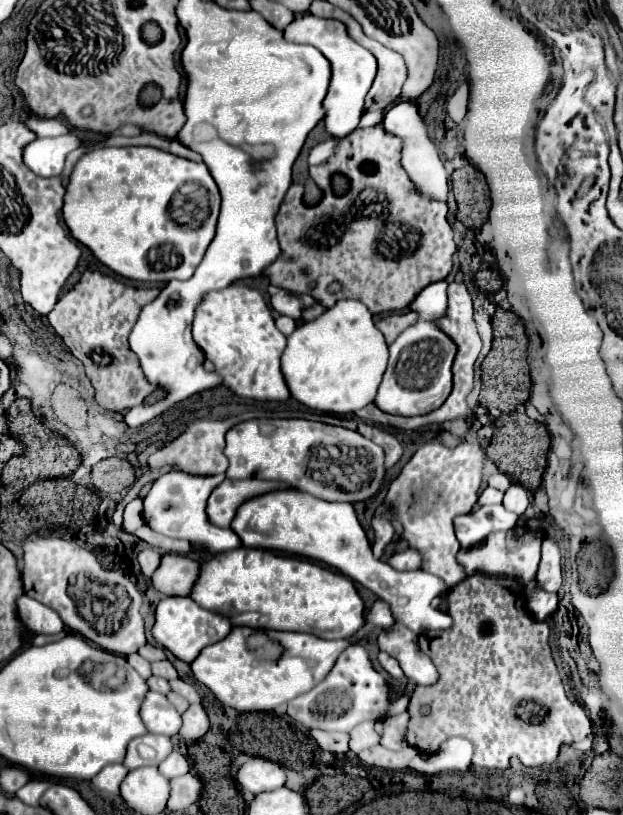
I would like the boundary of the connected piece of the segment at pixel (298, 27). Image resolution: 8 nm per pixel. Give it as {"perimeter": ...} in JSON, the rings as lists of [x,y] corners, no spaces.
{"perimeter":[[[310,13],[298,15],[286,29],[284,29],[286,41],[292,43],[308,43],[314,45],[332,65],[332,79],[328,93],[324,97],[324,129],[332,137],[346,137],[358,127],[358,121],[364,113],[364,97],[376,77],[376,59],[374,55],[358,45],[346,31],[344,23],[336,19],[322,19]]]}

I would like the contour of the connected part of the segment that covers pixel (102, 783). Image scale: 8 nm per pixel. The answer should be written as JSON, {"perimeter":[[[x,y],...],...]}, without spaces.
{"perimeter":[[[112,763],[108,767],[104,767],[94,779],[92,779],[92,785],[96,789],[100,789],[102,793],[108,793],[108,795],[118,795],[120,793],[120,783],[124,779],[124,775],[128,773],[128,769],[122,765],[122,763]]]}

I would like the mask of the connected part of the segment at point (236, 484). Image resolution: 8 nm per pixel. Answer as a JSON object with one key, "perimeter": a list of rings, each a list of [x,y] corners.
{"perimeter":[[[224,479],[208,497],[206,515],[212,525],[226,529],[230,527],[230,521],[234,519],[236,509],[240,507],[242,501],[280,487],[286,485],[262,479]]]}

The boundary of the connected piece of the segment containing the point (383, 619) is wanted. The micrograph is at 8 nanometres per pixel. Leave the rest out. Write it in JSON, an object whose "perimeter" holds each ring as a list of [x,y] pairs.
{"perimeter":[[[376,599],[374,605],[370,607],[368,611],[368,617],[366,617],[366,623],[364,627],[358,631],[358,635],[354,637],[354,643],[360,643],[362,639],[366,639],[374,627],[380,627],[380,629],[390,629],[394,623],[392,619],[392,613],[390,613],[390,605],[384,601],[384,599]]]}

